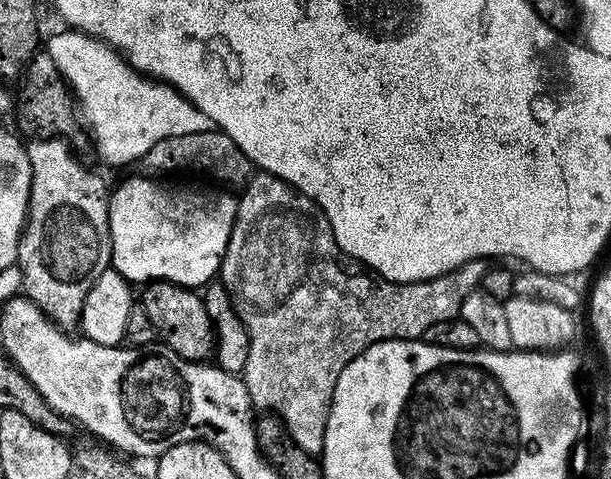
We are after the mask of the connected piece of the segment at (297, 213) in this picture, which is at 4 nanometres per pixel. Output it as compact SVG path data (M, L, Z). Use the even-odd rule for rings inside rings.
M263 172L253 173L247 186L243 187L236 203L234 228L230 232L230 240L226 244L224 258L220 261L218 275L218 281L224 285L226 292L232 298L232 307L236 309L236 315L242 320L250 340L250 356L246 356L246 368L242 377L250 392L253 407L260 412L271 412L279 418L288 430L288 437L292 438L293 443L298 448L302 448L303 452L313 456L323 455L328 413L332 407L332 397L334 396L334 384L338 384L338 376L342 376L342 368L346 368L346 364L350 364L350 360L354 360L363 350L374 344L388 342L391 338L420 340L423 339L426 328L430 328L430 324L458 318L462 302L466 300L466 296L470 296L470 292L478 289L480 281L484 279L489 268L489 263L485 259L476 258L472 262L454 268L448 274L431 278L425 282L391 282L381 278L379 274L367 269L364 263L352 258L341 248L338 240L334 240L330 220L326 220L326 216L318 208L318 204L314 200L310 200L310 196L306 196L301 190L294 189L289 182L282 181L278 176Z

